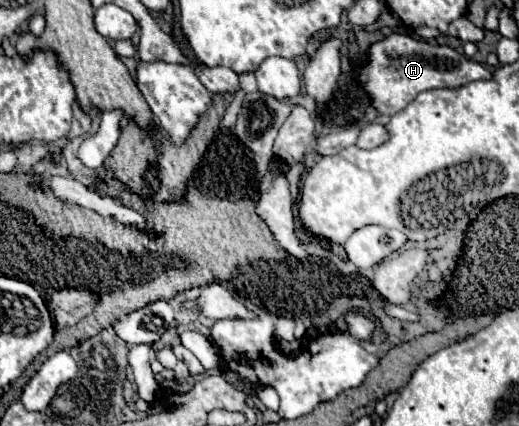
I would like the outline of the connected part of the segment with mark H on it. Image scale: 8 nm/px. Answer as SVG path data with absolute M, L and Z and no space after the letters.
M398 34L384 38L382 42L376 42L368 50L370 62L360 68L356 74L360 86L372 96L372 106L388 116L398 114L402 108L406 108L420 92L430 88L442 88L442 86L458 86L472 80L490 80L492 74L482 64L458 54L450 46L430 46L424 40L416 40L410 34Z

